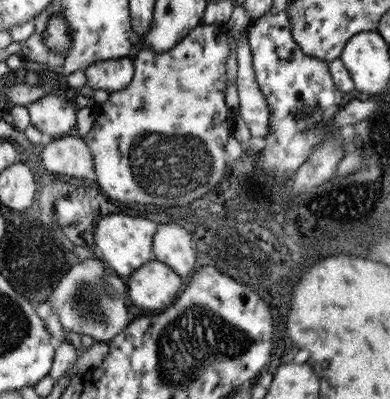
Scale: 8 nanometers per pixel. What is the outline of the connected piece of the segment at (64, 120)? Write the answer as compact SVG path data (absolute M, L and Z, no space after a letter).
M46 93L26 107L30 124L35 126L45 139L73 133L76 107L65 97Z

